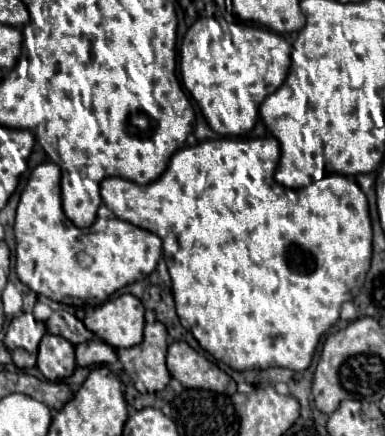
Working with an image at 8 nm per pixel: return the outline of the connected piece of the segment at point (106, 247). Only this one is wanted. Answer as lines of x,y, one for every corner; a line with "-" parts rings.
38,165
20,195
16,223
16,273
34,293
66,305
100,305
118,289
142,281
162,257
160,239
120,219
96,219
88,229
78,229
64,213
60,201
60,167

